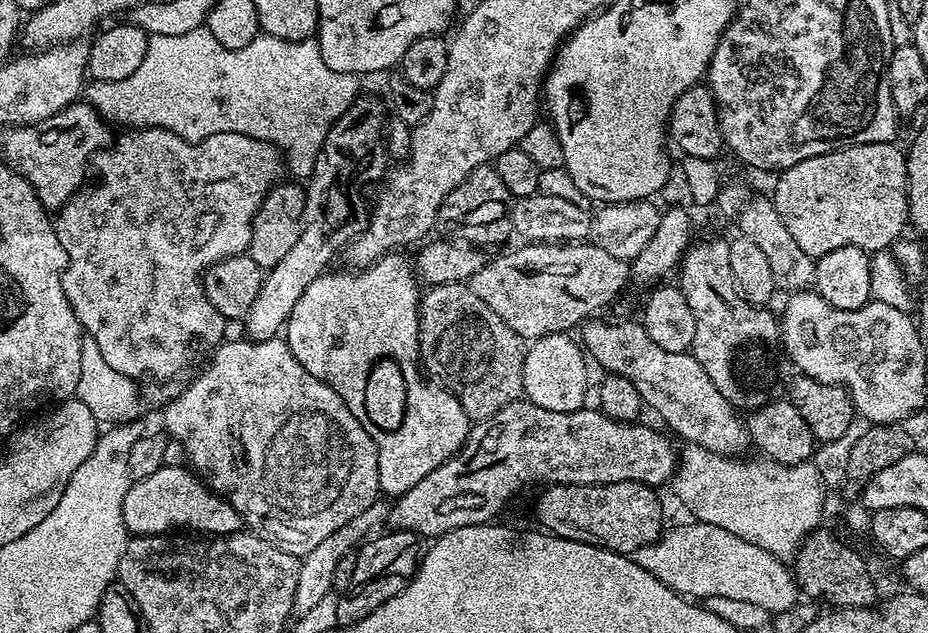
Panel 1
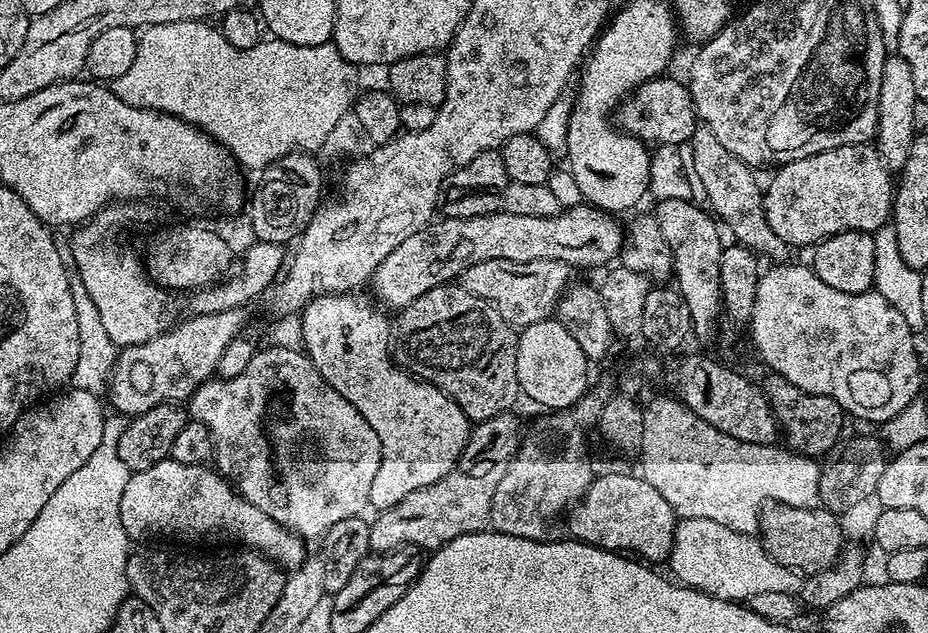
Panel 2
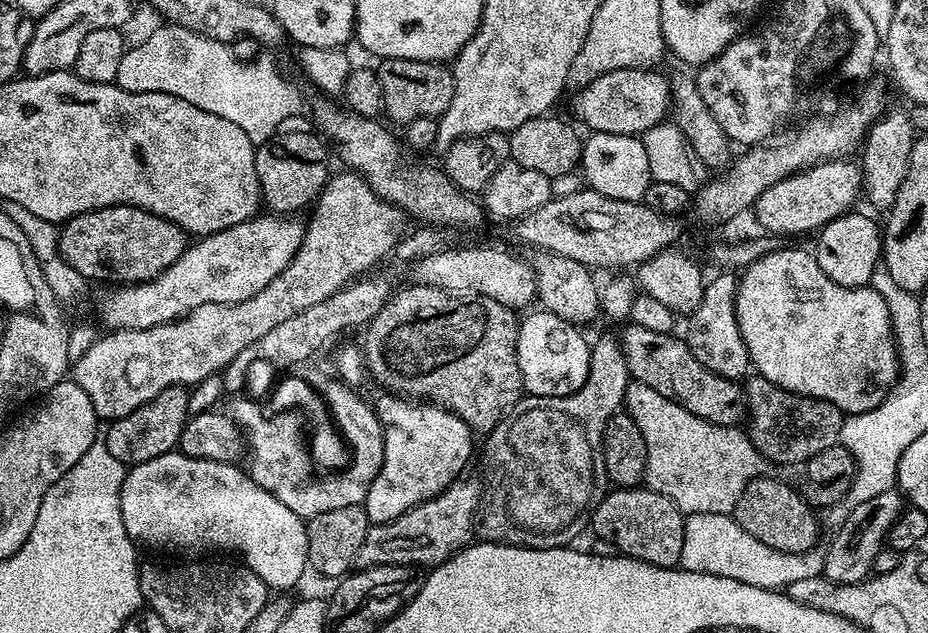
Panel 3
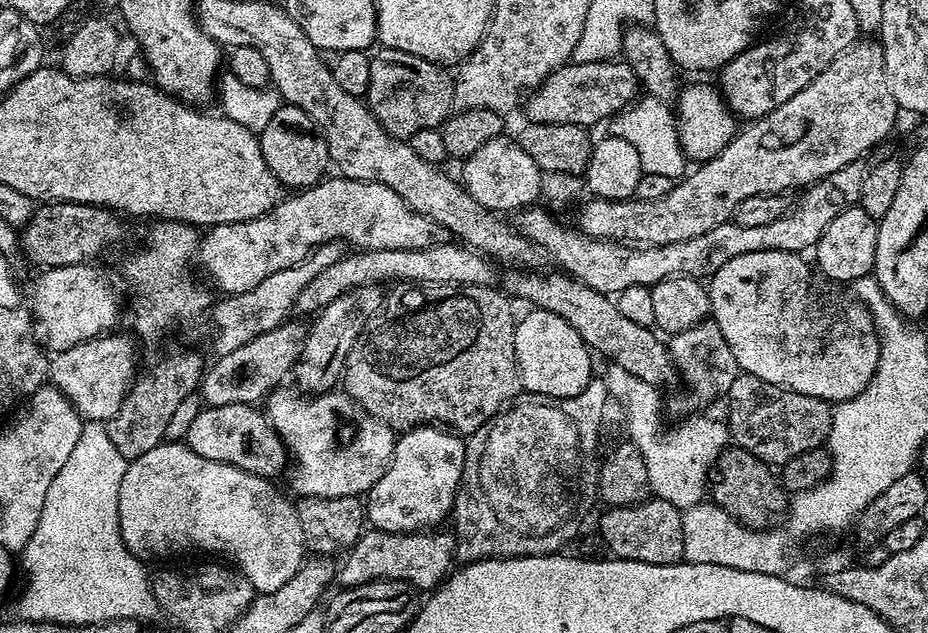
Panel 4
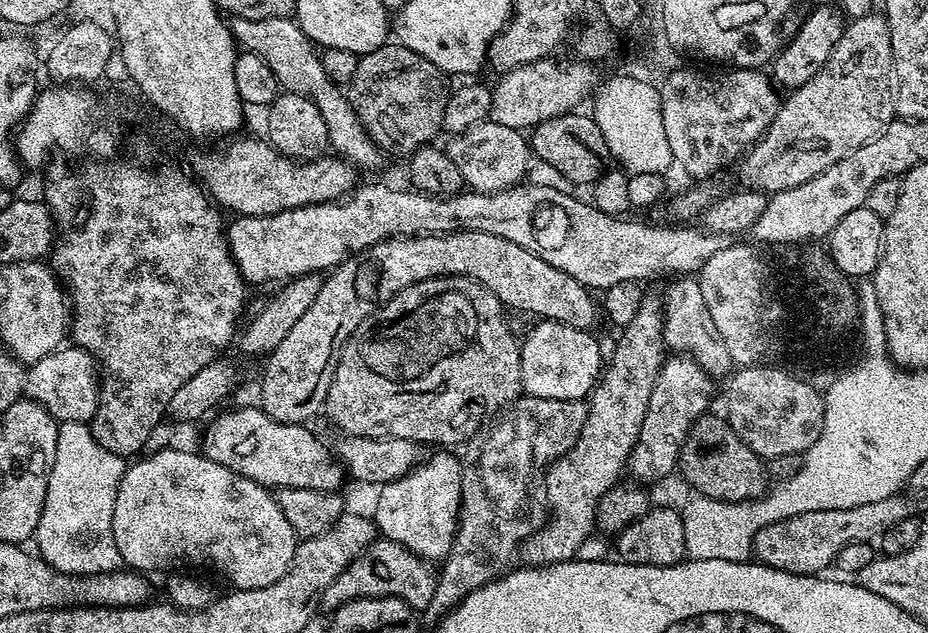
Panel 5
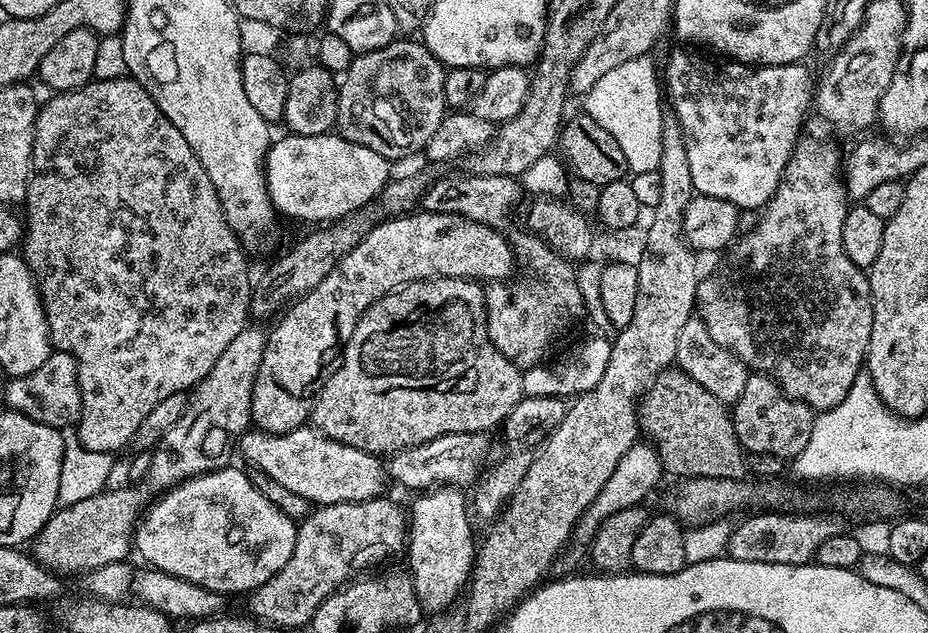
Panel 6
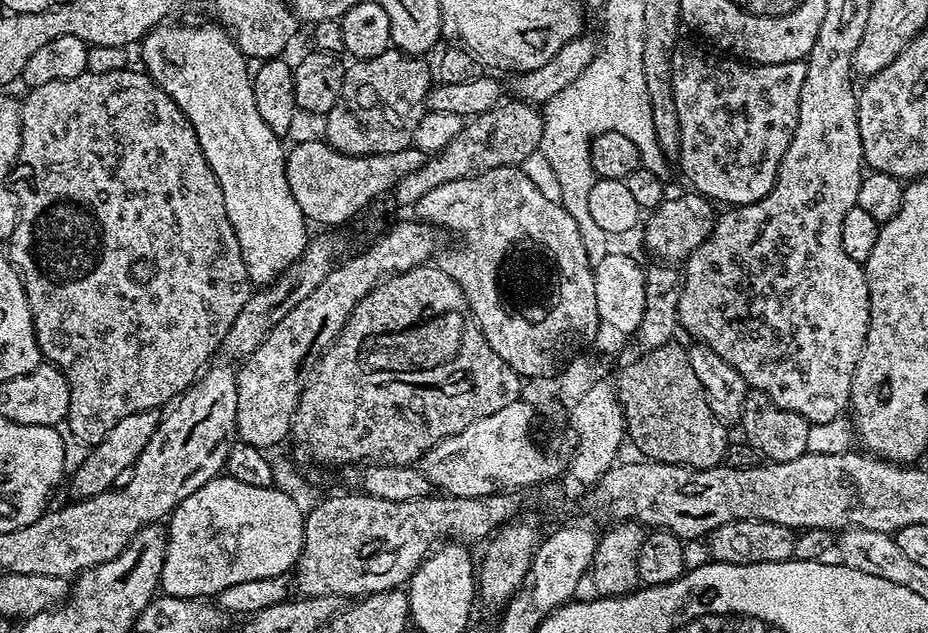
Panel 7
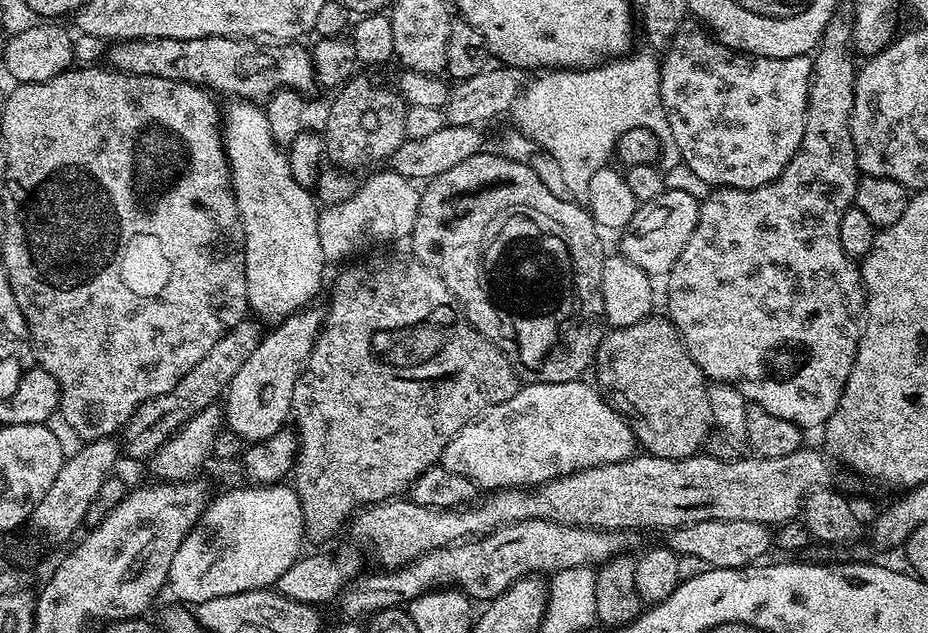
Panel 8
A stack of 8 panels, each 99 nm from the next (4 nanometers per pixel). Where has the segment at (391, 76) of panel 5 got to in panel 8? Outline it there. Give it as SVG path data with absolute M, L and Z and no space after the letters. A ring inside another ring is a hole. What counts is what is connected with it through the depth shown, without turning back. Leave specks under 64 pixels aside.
M357 74L333 96L336 97L333 98L332 105L328 108L328 121L325 122L324 128L322 127L322 139L327 159L341 170L368 167L371 169L373 166L383 165L380 164L383 160L384 163L391 161L394 150L398 150L406 139L404 130L408 113L408 108L395 87L388 85L387 88L386 85L379 84L378 81L371 80L368 76Z

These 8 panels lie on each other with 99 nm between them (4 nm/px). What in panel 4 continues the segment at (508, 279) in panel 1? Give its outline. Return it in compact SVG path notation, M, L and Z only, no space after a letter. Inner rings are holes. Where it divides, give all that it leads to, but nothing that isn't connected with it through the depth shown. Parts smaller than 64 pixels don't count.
M460 242L435 244L433 248L419 248L418 250L370 250L369 252L352 250L349 253L349 256L347 253L341 260L334 262L334 266L328 266L326 270L322 270L322 274L318 274L302 289L296 299L295 311L297 313L315 314L344 292L349 292L352 288L361 288L367 284L380 286L383 285L383 280L404 280L400 282L411 282L416 286L452 284L486 287L493 283L492 279L496 276L495 270L492 269L493 261L489 257Z

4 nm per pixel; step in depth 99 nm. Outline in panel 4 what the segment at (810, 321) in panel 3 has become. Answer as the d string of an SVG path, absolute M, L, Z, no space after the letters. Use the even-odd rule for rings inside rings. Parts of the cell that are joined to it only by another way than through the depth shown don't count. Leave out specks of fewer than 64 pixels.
M758 250L750 254L738 254L738 258L730 258L730 262L726 262L726 266L722 266L717 272L712 273L710 283L707 285L710 316L722 330L723 337L730 345L730 350L734 350L734 358L738 358L741 373L754 378L762 378L774 386L789 388L798 394L810 394L814 398L822 398L829 402L849 400L862 390L866 390L866 386L872 381L876 373L878 358L880 357L880 343L878 342L878 334L874 330L874 318L861 300L848 294L843 296L840 292L823 292L816 285L815 278L812 277L813 265L809 261L808 265L804 259L805 257L801 253L783 252L782 250Z

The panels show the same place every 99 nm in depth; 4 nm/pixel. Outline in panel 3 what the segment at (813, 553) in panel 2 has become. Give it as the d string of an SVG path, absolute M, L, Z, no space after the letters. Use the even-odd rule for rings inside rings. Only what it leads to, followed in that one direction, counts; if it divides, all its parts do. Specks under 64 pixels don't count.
M760 475L749 482L745 489L742 490L741 496L735 506L734 518L750 534L766 546L778 550L779 552L810 552L817 547L816 535L819 534L820 528L816 525L817 513L804 501L795 487L790 488L780 480L771 480L771 475Z

